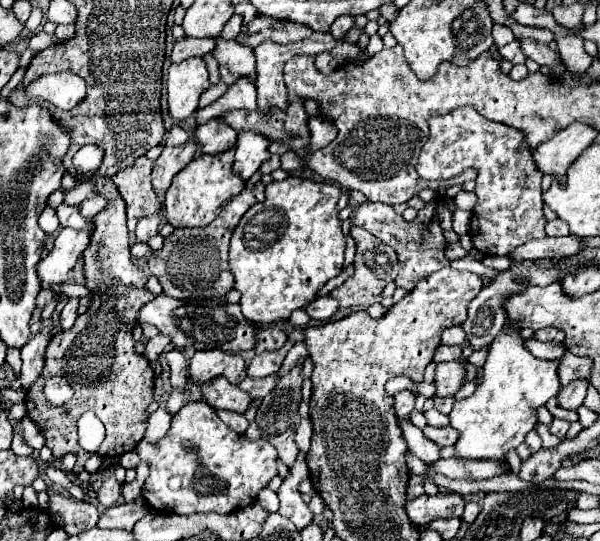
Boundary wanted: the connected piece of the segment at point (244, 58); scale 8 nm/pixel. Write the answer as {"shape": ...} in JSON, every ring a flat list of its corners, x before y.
{"shape":[[216,38,216,48,212,56,220,64,220,80,228,86,242,74,252,74,254,78,254,52,234,40]]}

